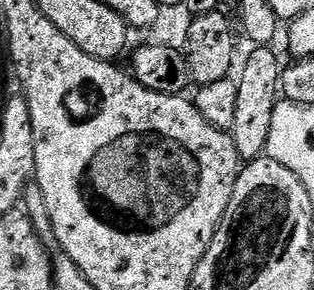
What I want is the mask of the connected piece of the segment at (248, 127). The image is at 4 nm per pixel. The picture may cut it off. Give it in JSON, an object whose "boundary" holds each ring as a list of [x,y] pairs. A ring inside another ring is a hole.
{"boundary":[[[257,45],[252,48],[249,60],[245,63],[241,75],[236,76],[239,89],[239,106],[235,109],[235,125],[232,129],[233,140],[242,160],[259,159],[265,155],[267,133],[271,133],[271,113],[279,101],[281,73],[283,63],[277,60],[274,48],[269,45]]]}

